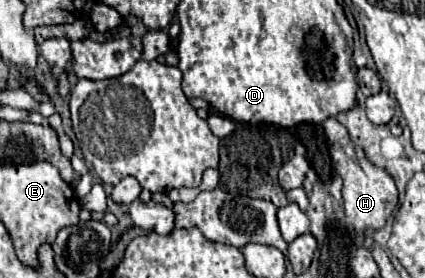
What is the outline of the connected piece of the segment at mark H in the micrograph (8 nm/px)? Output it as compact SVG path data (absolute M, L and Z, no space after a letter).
M329 117L323 123L323 127L331 145L331 159L333 159L335 171L343 179L343 199L345 199L343 225L347 229L367 229L367 231L381 229L399 201L399 193L393 177L385 169L379 169L377 165L371 165L371 161L367 161L367 155L363 153L363 149L359 149L359 145L351 141L347 129L343 129L343 125L335 117Z

